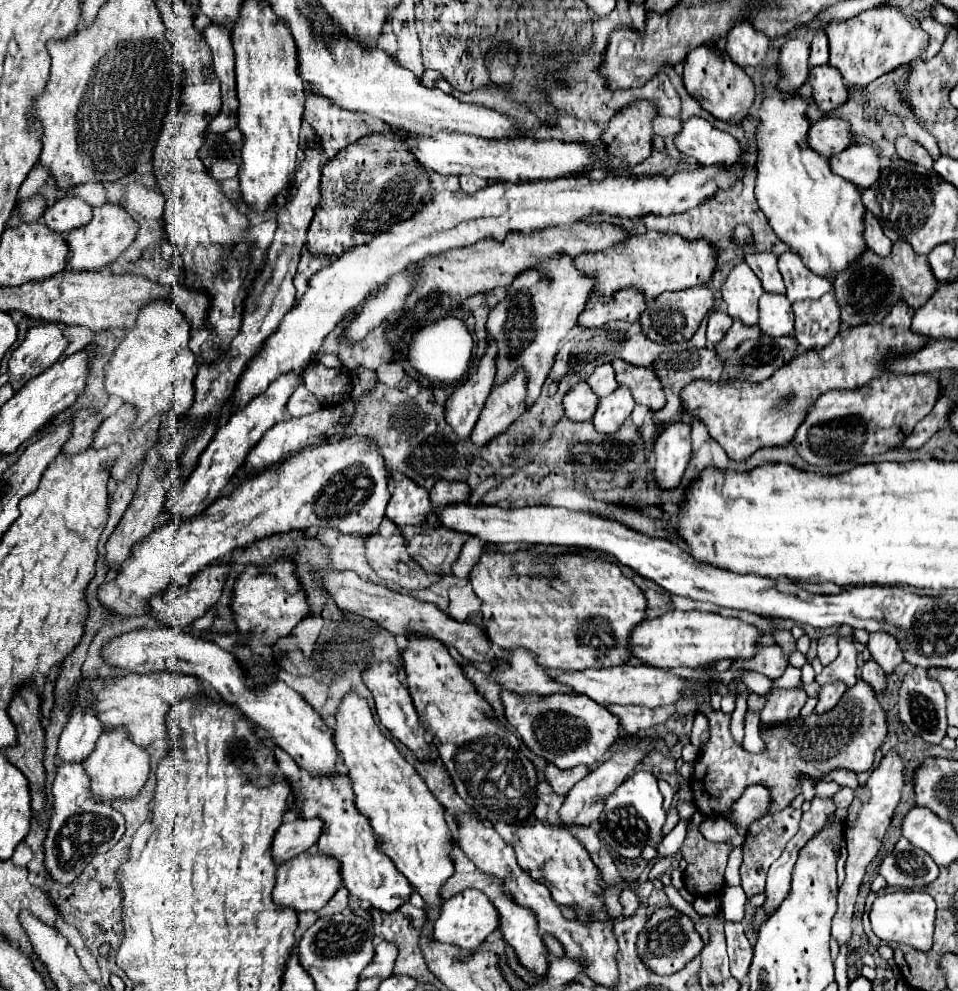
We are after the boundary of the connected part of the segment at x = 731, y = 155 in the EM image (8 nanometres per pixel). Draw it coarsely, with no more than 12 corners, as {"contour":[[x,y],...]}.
{"contour":[[701,117],[683,123],[675,145],[699,165],[731,169],[737,139]]}

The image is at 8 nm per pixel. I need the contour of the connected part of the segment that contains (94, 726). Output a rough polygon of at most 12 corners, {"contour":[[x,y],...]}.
{"contour":[[73,711],[59,735],[57,761],[83,763],[103,725]]}

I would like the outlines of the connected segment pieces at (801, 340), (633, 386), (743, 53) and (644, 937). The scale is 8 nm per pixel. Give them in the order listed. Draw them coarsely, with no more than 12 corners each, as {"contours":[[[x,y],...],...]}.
{"contours":[[[831,293],[795,301],[793,337],[805,351],[829,345],[841,329]],[[613,359],[617,383],[631,389],[637,405],[659,411],[663,389],[651,367]],[[751,25],[727,35],[727,55],[739,67],[757,67],[769,41]],[[675,907],[651,913],[637,953],[655,975],[681,971],[703,949]]]}

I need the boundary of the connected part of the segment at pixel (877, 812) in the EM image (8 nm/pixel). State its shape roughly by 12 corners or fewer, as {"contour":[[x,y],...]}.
{"contour":[[889,749],[847,809],[833,935],[849,943],[855,897],[905,785]]}

